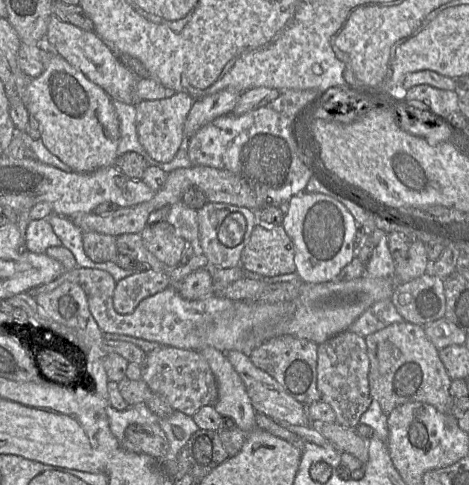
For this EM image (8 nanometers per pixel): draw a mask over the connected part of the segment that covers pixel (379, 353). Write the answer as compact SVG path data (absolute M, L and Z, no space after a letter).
M394 323L366 336L365 342L370 361L368 380L371 397L379 403L385 415L410 402L427 403L441 413L450 413L452 380L439 357L439 350L428 339L423 326Z

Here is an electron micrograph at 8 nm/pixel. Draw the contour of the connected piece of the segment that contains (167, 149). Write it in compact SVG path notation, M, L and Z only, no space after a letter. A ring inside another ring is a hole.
M185 92L174 93L171 97L164 99L136 101L138 140L152 159L168 163L185 144L184 124L194 101Z

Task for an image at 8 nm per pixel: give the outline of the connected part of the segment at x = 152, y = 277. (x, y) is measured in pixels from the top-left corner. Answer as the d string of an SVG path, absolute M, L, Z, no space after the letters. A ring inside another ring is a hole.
M151 269L136 272L116 282L113 307L119 314L132 313L145 298L170 286L168 270L157 272Z

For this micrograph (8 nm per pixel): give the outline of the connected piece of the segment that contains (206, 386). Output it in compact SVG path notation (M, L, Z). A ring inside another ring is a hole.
M162 346L146 354L141 380L152 393L162 396L174 410L193 416L200 408L214 406L218 398L215 377L205 358L195 350Z

